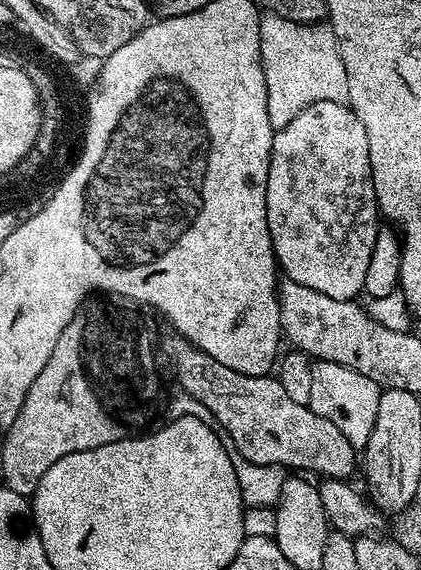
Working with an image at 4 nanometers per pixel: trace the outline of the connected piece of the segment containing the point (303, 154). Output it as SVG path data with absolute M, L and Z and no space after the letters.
M318 102L305 108L305 112L301 112L301 116L291 120L285 128L274 131L271 139L271 159L269 160L269 180L265 192L265 208L267 209L271 247L275 253L278 269L286 281L296 282L313 292L319 292L321 296L327 296L338 302L350 302L358 299L360 297L358 294L364 293L365 272L369 268L369 256L373 256L373 244L381 229L381 215L375 199L373 176L369 168L369 140L365 140L365 128L361 128L361 120L357 120L357 116L351 111L350 106L341 102Z

